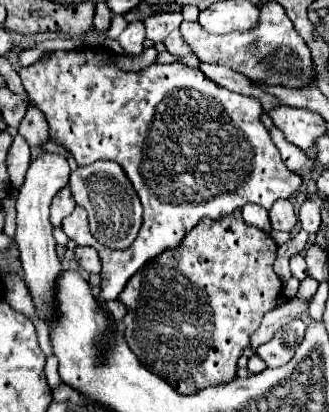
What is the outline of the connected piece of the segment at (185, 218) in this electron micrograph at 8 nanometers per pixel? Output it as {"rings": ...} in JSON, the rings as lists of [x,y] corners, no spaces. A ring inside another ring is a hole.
{"rings":[[[107,49],[55,51],[51,59],[19,69],[19,77],[29,99],[35,101],[35,105],[47,115],[49,135],[63,143],[79,165],[89,165],[97,159],[117,161],[143,201],[143,225],[135,243],[125,251],[111,251],[93,239],[85,209],[75,207],[73,213],[63,219],[63,231],[71,241],[79,246],[95,247],[99,251],[103,271],[97,301],[103,311],[107,311],[105,301],[117,299],[133,273],[165,249],[175,247],[185,233],[199,223],[199,219],[221,219],[247,203],[271,209],[277,199],[291,199],[301,187],[301,177],[285,167],[269,137],[269,131],[263,127],[259,119],[263,109],[255,97],[227,91],[209,81],[199,69],[181,63],[149,65],[149,69],[133,73],[115,67],[113,61],[109,61],[109,55],[111,53]],[[231,171],[235,181],[229,181]]]}

